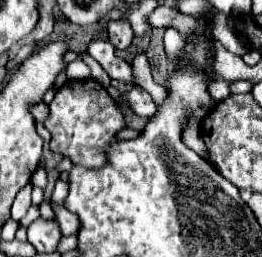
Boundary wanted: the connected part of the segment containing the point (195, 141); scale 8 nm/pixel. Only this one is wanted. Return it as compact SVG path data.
M188 126L188 128L184 130L184 144L186 144L188 148L196 150L200 156L208 158L208 150L206 150L206 144L202 142L202 138L200 138L198 126Z

